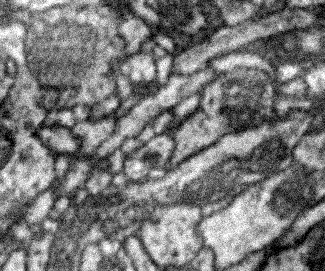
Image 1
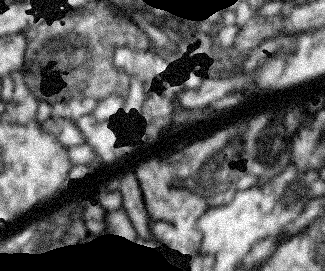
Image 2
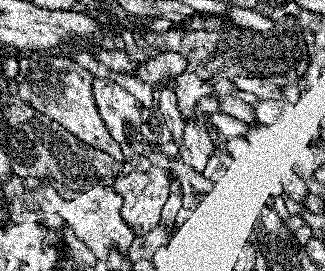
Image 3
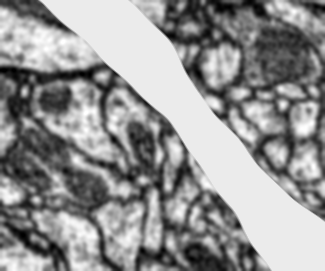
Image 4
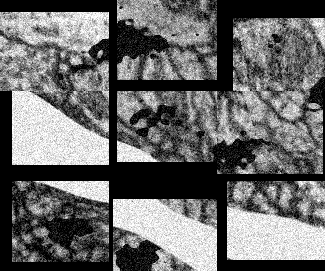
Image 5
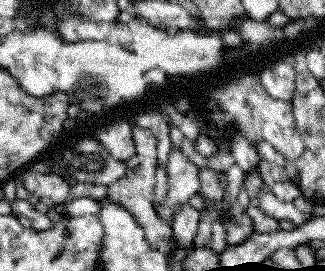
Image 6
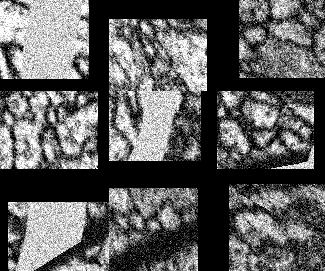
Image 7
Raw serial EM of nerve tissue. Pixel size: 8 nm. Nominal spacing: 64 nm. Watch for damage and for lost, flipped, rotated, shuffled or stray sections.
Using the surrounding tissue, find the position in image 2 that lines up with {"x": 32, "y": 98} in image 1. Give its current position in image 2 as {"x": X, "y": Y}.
{"x": 29, "y": 110}

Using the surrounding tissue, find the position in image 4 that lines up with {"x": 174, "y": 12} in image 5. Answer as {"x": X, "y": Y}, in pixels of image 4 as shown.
{"x": 184, "y": 5}

